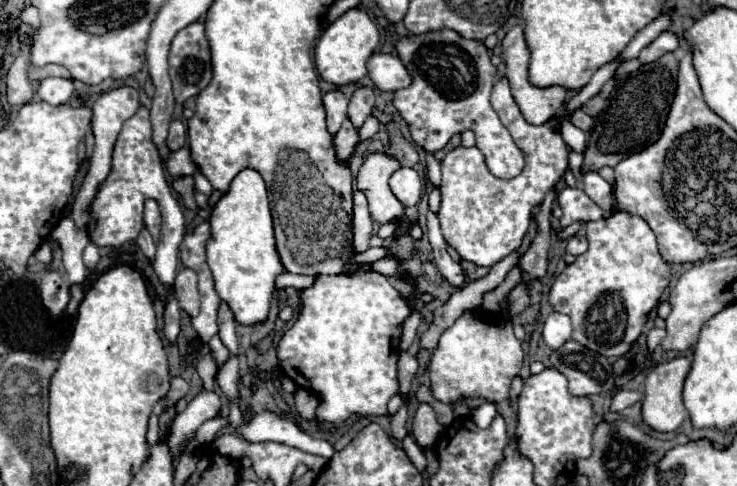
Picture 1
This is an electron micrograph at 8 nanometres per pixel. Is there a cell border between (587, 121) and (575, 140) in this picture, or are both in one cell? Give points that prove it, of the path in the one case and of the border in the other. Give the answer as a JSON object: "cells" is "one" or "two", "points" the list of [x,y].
{"cells":"two","points":[[570,116],[571,123],[588,134]]}

